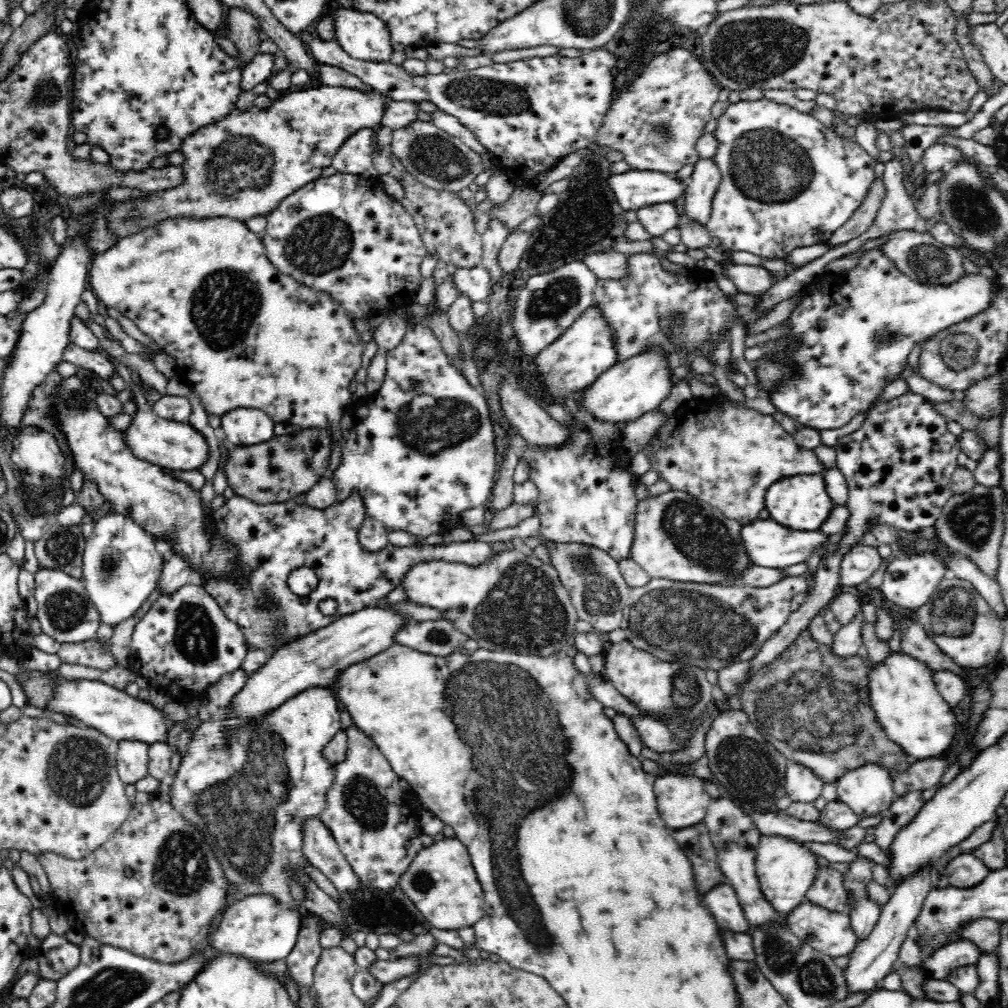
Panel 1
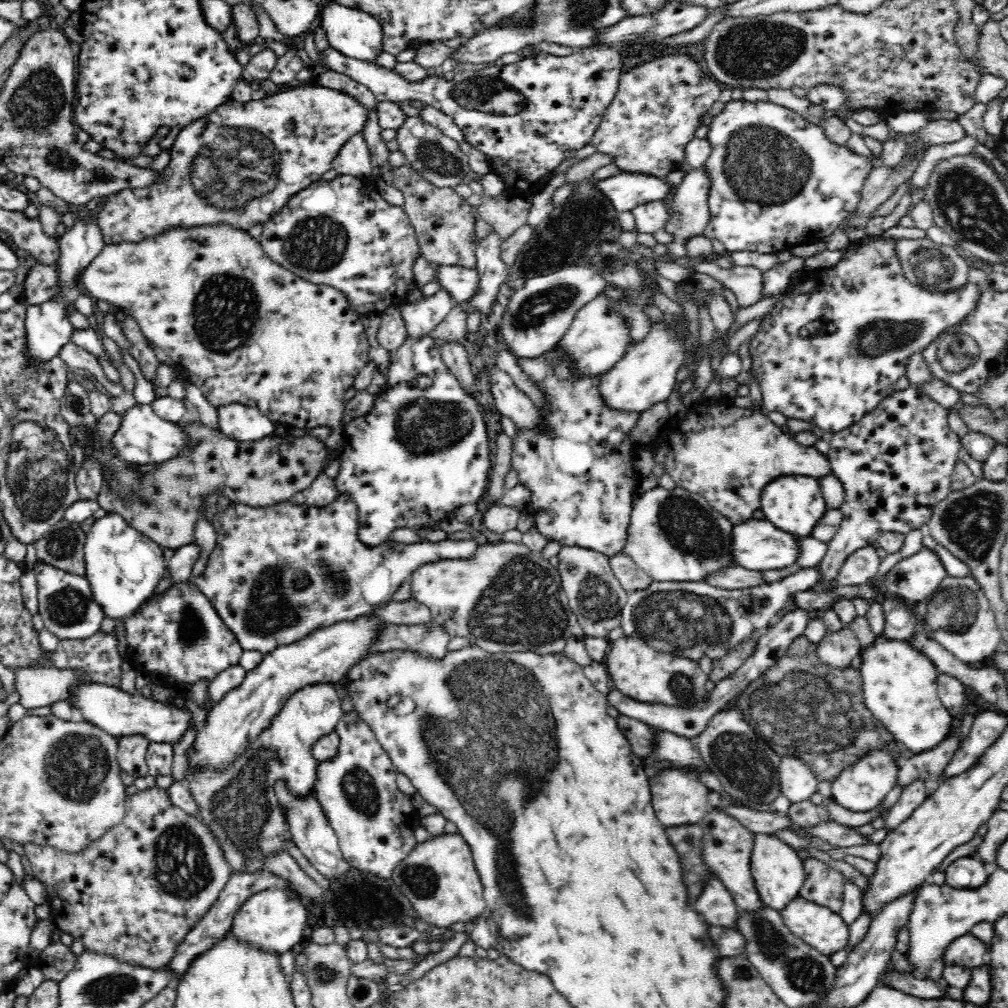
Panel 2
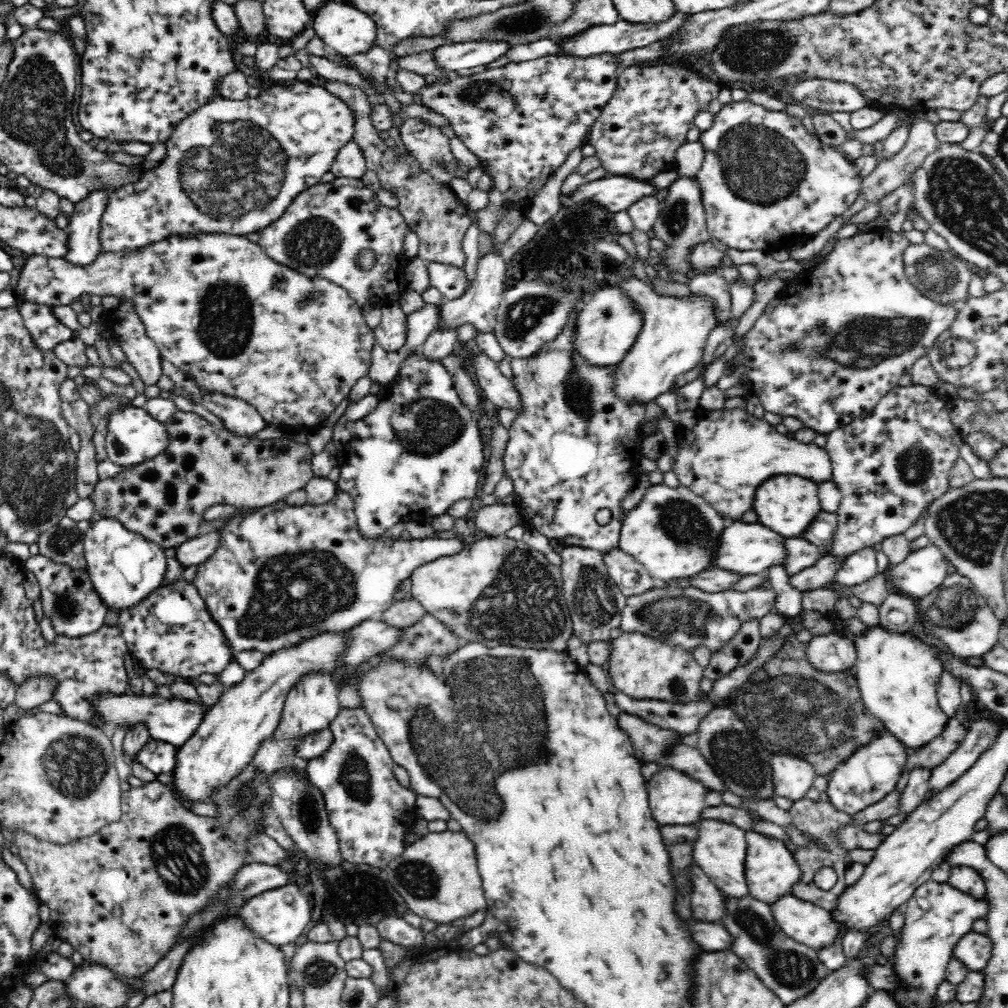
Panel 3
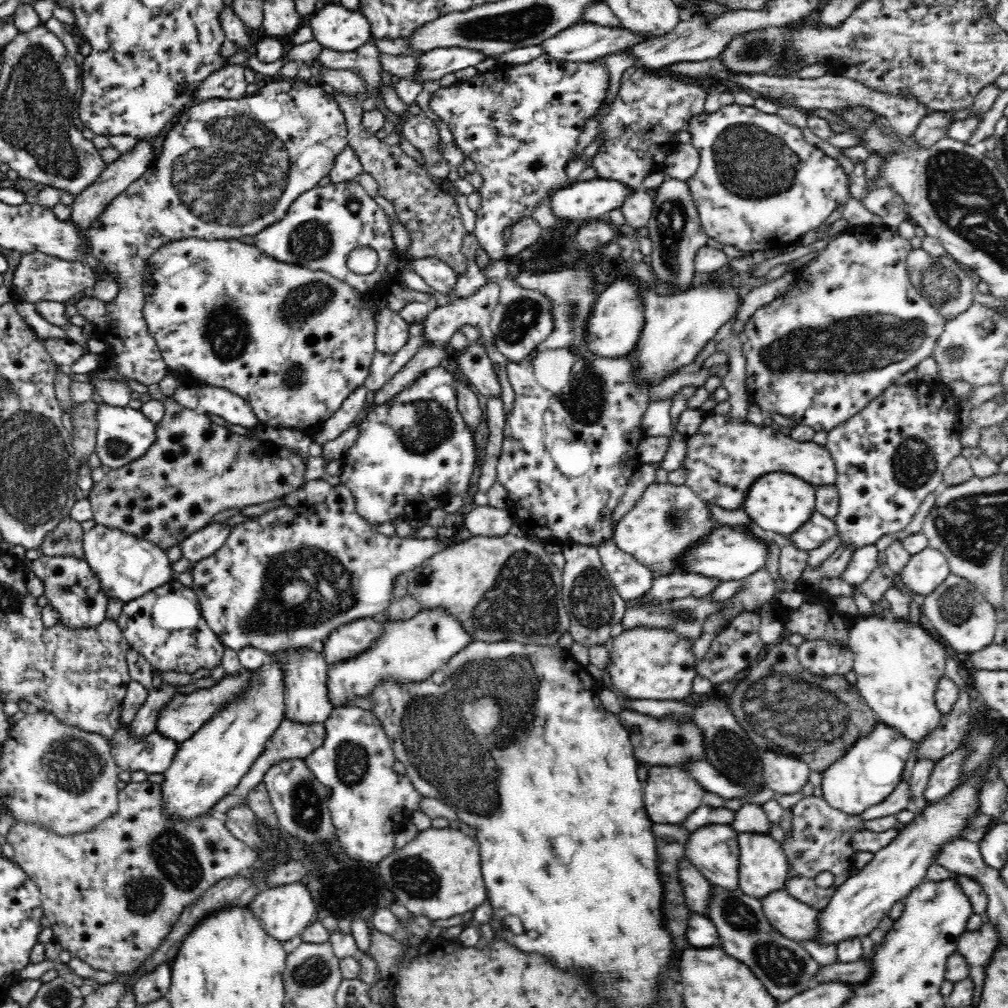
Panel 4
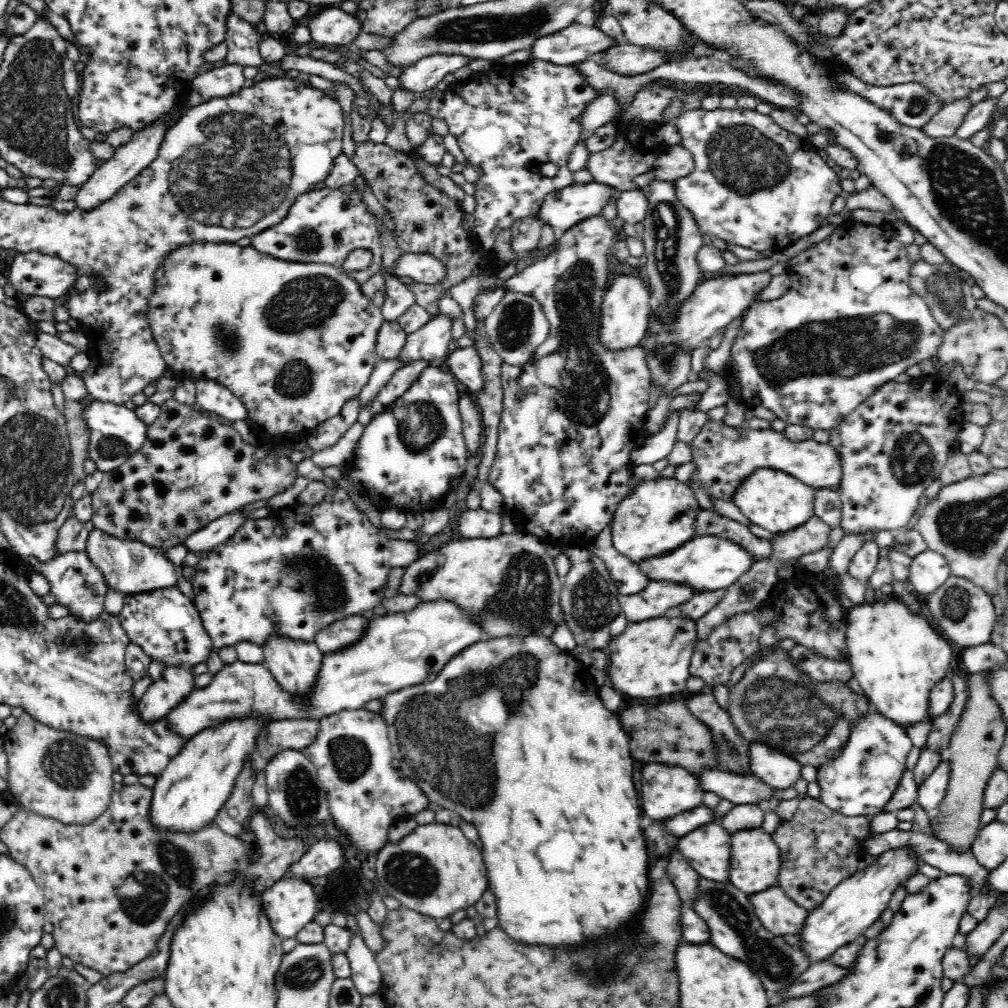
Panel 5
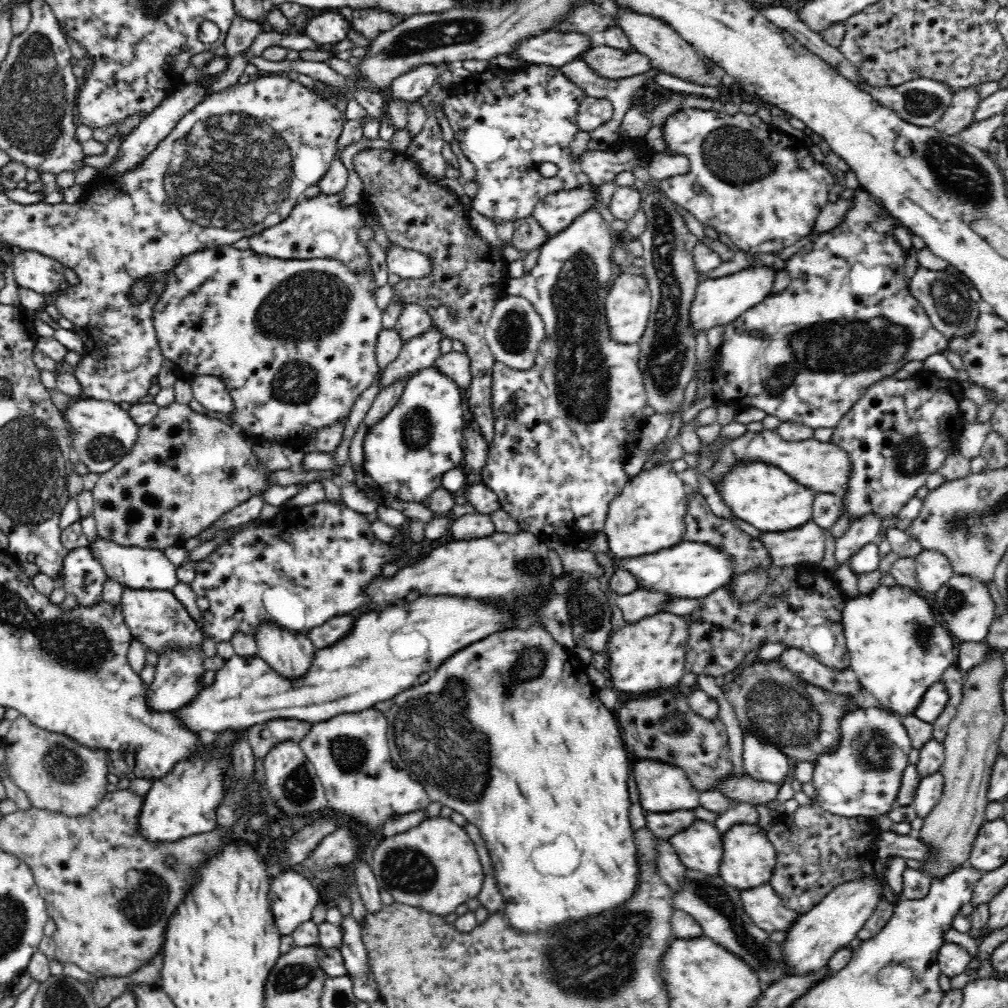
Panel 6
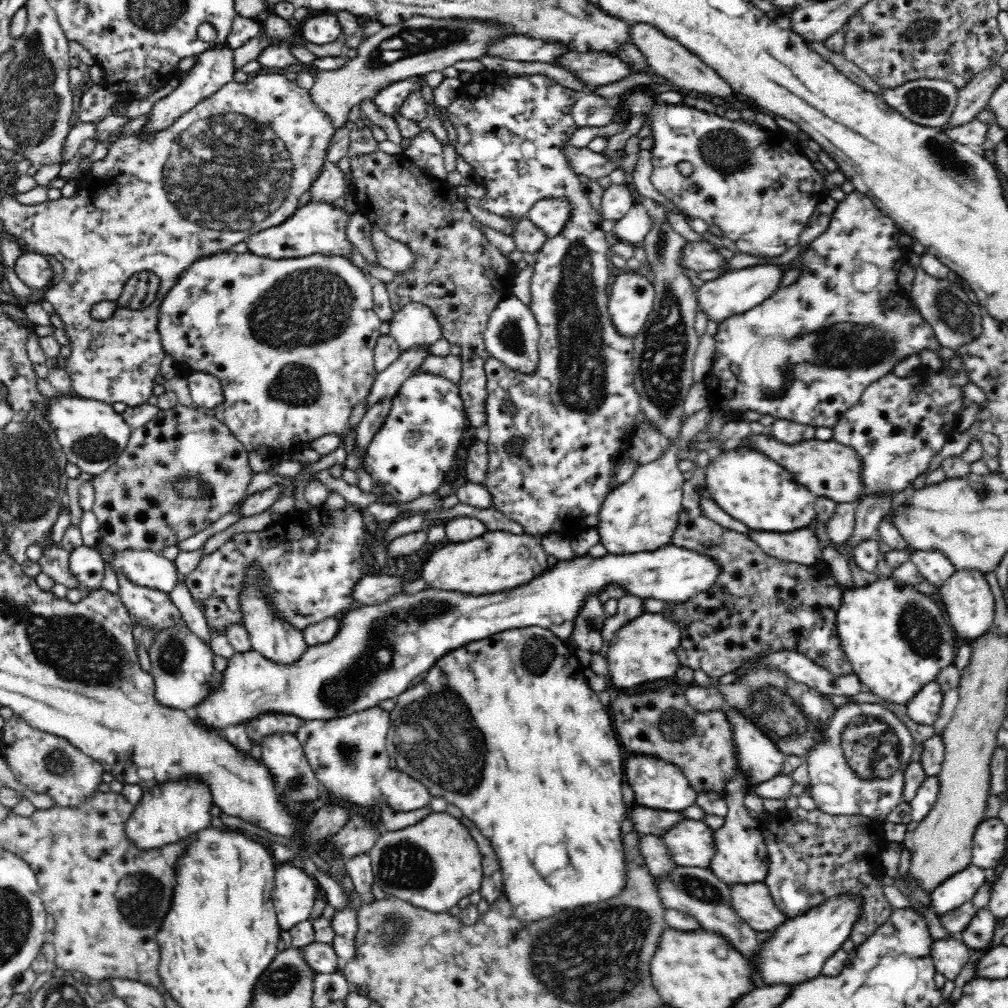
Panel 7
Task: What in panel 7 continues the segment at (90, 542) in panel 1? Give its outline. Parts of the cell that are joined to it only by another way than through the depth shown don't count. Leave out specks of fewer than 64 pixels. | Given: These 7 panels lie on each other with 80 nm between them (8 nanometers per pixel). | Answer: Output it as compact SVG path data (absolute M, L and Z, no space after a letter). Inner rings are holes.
M151 550L116 551L112 566L133 583L163 593L169 594L180 582L174 561Z

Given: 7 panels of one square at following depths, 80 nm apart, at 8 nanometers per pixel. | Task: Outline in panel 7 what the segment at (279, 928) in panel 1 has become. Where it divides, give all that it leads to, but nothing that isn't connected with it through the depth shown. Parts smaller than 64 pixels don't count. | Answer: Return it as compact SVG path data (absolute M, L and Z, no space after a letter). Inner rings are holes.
M293 862L278 864L273 896L281 929L294 928L300 922L311 920L317 888L316 880L302 865Z

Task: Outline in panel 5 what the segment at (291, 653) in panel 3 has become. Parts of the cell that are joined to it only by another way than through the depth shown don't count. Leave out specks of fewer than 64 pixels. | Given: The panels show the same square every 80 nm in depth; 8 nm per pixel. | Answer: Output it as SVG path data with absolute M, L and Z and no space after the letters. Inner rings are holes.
M254 717L224 721L217 727L207 728L186 741L183 750L168 763L166 770L156 777L152 787L152 800L148 806L148 821L152 823L152 827L156 831L191 833L213 824L218 811L228 800L236 784L236 776L240 774L244 760L251 756L252 748L256 746L256 734L267 723L270 723L270 719L266 722L264 719L254 719Z

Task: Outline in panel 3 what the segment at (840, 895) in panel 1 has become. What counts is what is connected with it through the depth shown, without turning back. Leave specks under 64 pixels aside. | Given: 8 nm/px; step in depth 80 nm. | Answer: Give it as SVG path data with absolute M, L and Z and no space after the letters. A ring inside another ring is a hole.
M806 797L794 801L789 809L792 822L796 828L802 832L807 840L805 847L798 848L797 852L793 852L794 861L799 865L801 876L800 880L792 887L791 894L808 903L814 903L815 906L832 911L839 900L839 894L845 888L845 874L852 863L848 858L848 851L842 847L841 830L844 827L854 825L854 815L838 810L832 806L830 801L817 799L812 800ZM830 867L836 871L838 882L835 887L830 890L822 890L814 884L814 875L822 868Z

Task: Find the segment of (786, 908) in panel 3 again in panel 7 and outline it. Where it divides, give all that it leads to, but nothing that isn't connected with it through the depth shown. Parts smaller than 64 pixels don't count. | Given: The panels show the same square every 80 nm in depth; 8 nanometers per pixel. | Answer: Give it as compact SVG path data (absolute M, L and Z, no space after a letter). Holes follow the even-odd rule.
M766 884L729 885L729 899L733 912L755 931L770 931L787 920L774 905Z

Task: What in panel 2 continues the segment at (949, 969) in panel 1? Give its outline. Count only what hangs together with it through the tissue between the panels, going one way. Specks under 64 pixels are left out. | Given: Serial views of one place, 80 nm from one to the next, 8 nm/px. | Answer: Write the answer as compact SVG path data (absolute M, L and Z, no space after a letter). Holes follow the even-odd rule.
M965 934L964 936L955 938L947 947L943 959L945 964L958 964L968 968L976 968L986 965L984 962L984 954L988 950L989 945L976 938L973 934Z

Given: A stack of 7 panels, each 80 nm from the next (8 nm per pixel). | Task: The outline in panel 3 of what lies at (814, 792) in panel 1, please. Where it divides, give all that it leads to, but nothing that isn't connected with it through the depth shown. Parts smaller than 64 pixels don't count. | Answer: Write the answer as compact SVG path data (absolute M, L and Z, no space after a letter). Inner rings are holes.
M772 753L768 764L776 796L786 796L794 801L804 798L816 775L809 762Z

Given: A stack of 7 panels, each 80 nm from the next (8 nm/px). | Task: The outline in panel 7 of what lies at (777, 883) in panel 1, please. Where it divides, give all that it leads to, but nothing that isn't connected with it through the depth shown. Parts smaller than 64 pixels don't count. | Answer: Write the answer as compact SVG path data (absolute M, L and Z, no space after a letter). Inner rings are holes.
M743 771L735 774L723 794L728 807L727 815L720 828L712 829L715 856L711 859L709 870L728 885L764 883L768 875L768 856L761 832L761 821L750 817L748 808L744 805L744 795L748 785L748 779Z

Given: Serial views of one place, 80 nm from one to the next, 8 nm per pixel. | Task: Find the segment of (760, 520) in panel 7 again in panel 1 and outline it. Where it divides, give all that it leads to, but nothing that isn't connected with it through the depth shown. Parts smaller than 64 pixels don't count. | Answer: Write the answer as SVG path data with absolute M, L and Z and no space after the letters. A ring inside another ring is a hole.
M821 474L784 477L771 484L765 495L765 508L770 519L793 531L815 531L835 508L826 493L826 483Z

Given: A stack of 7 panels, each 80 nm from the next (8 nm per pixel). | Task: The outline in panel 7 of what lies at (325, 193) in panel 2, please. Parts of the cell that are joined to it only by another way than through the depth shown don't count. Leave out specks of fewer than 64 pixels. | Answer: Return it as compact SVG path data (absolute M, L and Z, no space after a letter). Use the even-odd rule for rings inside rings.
M310 201L307 205L298 207L282 224L250 235L245 243L248 252L272 260L295 259L316 253L350 258L352 246L346 237L348 218L344 209L335 208L332 203Z

